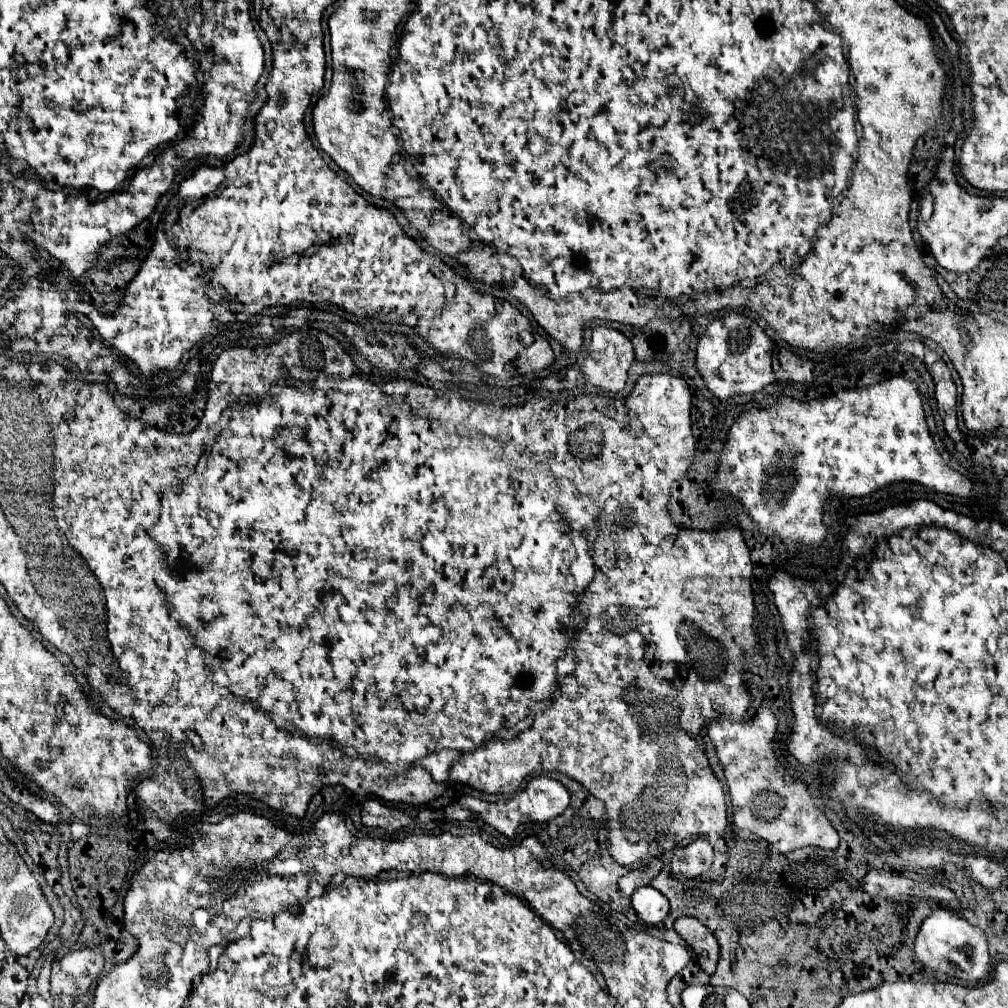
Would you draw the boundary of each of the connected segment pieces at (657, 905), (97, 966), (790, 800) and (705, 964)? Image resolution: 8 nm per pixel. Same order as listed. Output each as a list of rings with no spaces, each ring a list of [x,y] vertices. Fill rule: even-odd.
[[[652,886],[638,888],[632,894],[632,906],[638,918],[648,926],[656,926],[668,916],[668,898]]]
[[[84,948],[76,952],[68,952],[60,958],[60,968],[74,976],[78,990],[82,996],[88,994],[88,988],[94,980],[100,978],[100,972],[104,968],[104,956],[99,948]]]
[[[764,702],[756,718],[750,722],[712,722],[708,738],[716,748],[716,756],[724,770],[728,794],[732,800],[732,820],[738,828],[750,830],[770,842],[778,852],[790,852],[804,846],[818,846],[824,850],[838,848],[838,834],[810,798],[806,784],[794,780],[774,758],[772,738],[778,720]]]
[[[682,916],[674,922],[674,930],[688,942],[688,946],[696,952],[698,964],[706,974],[714,974],[718,958],[720,958],[720,946],[714,938],[714,934],[692,916]]]

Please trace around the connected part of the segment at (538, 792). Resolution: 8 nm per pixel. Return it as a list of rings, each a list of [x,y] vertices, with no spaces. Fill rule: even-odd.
[[[536,776],[534,780],[530,780],[530,784],[518,796],[514,796],[508,802],[486,802],[486,800],[468,796],[468,794],[460,796],[454,802],[454,820],[458,820],[458,822],[462,822],[462,820],[482,820],[482,822],[488,822],[498,832],[502,832],[504,836],[512,838],[518,824],[552,820],[568,808],[568,802],[570,802],[570,794],[558,780],[548,778],[548,776]]]

